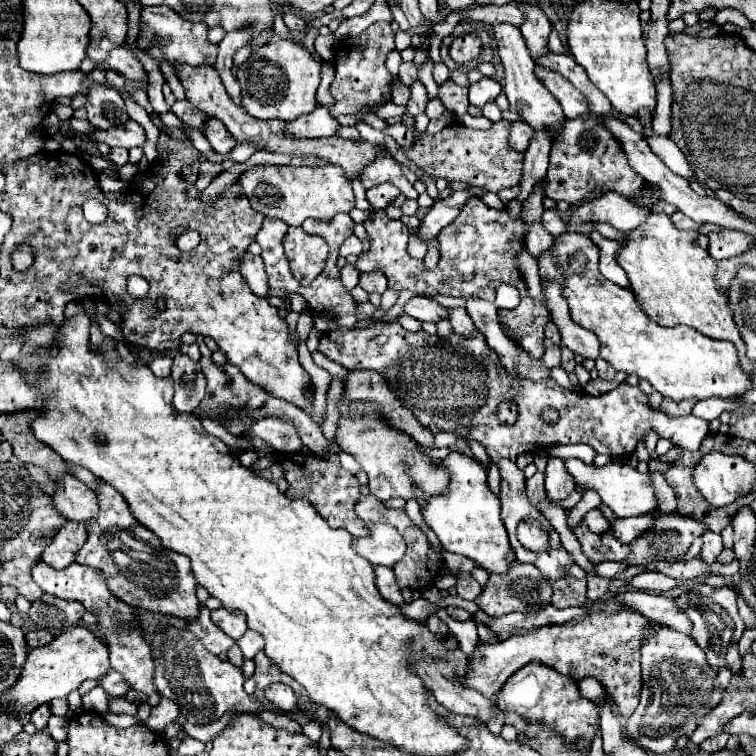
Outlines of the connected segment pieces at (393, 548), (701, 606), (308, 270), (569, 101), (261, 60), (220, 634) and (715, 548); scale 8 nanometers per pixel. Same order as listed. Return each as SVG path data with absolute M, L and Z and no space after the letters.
M368 523L370 537L356 539L354 549L358 555L368 559L372 565L394 567L396 561L404 557L406 543L402 535L386 523Z
M698 583L690 591L676 597L676 603L692 619L694 641L700 645L700 649L704 649L708 665L716 667L716 669L728 667L732 673L740 673L742 671L742 657L738 653L738 641L740 641L746 625L744 625L742 617L738 615L736 591L728 585L716 589L716 587L710 587L706 583Z
M290 227L284 237L284 255L300 285L310 285L326 265L328 245L322 237L304 233L302 227Z
M536 67L536 77L546 85L546 89L556 97L556 101L560 101L566 119L590 115L586 97L570 81L566 81L560 73L548 71L544 67Z
M272 39L266 47L252 51L238 67L236 77L242 87L242 107L256 119L280 119L288 123L316 109L314 93L320 85L320 63L312 59L306 47L294 41Z
M200 607L200 615L198 619L190 619L188 621L188 629L206 645L208 651L212 651L214 655L228 651L236 641L232 641L232 637L228 637L224 631L220 631L212 619L210 619L210 611L206 607Z
M708 531L708 533L702 537L702 541L704 541L704 545L702 545L702 551L700 551L700 559L702 559L704 563L712 565L712 563L718 559L720 551L724 549L722 537L720 537L720 535L712 535L712 531Z

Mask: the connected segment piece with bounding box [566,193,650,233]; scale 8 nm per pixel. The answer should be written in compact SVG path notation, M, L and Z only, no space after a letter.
M606 193L600 199L580 205L566 223L580 225L586 221L600 221L600 223L604 221L610 223L614 229L626 233L636 229L646 219L648 211L650 211L648 207L638 207L618 193Z

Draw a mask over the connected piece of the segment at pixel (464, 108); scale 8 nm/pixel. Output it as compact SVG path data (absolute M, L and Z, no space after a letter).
M452 79L440 85L440 101L448 111L452 111L456 117L462 117L468 113L468 87L456 85Z

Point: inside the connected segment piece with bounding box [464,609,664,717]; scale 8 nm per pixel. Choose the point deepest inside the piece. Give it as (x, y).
(604, 645)

